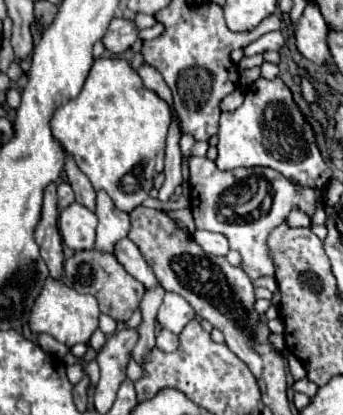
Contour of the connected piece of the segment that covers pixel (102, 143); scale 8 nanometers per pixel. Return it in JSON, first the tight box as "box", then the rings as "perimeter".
{"box":[52,57,168,213],"perimeter":[[[116,57],[96,59],[78,97],[70,99],[60,109],[56,109],[52,117],[52,133],[56,141],[62,145],[64,153],[74,157],[78,169],[94,185],[94,191],[106,191],[114,205],[126,213],[132,213],[136,207],[142,205],[142,201],[154,187],[154,177],[164,169],[164,141],[168,125],[168,105],[160,97],[156,97],[156,93],[142,85],[140,75],[130,69],[128,61]]]}

